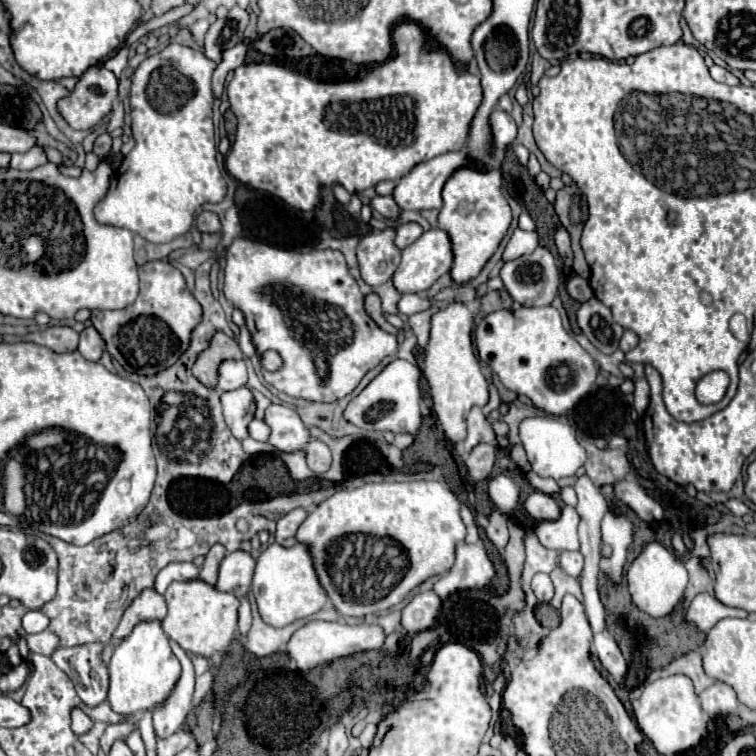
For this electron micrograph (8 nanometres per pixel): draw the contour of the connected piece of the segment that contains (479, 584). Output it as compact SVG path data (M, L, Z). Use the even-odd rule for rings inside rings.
M458 544L454 566L440 576L434 584L434 592L444 600L456 590L484 588L494 578L494 566L486 550L478 544Z

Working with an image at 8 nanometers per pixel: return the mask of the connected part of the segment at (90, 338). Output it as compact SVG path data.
M88 326L82 334L80 334L80 344L78 344L78 350L82 352L84 358L92 360L92 362L98 362L104 354L104 344L102 344L102 336L98 336L98 330Z

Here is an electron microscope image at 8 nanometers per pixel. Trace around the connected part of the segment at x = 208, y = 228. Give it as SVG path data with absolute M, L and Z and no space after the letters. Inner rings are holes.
M200 212L198 214L198 218L196 218L196 228L200 230L200 232L220 232L220 220L218 220L218 216L214 214L214 212Z

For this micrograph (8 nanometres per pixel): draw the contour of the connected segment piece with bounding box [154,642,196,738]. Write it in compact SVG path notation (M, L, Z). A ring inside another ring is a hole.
M172 642L172 650L182 664L182 674L172 688L170 696L154 708L154 730L156 736L168 738L172 736L186 720L188 710L192 708L192 694L194 694L194 664L186 650L182 650L176 642Z

